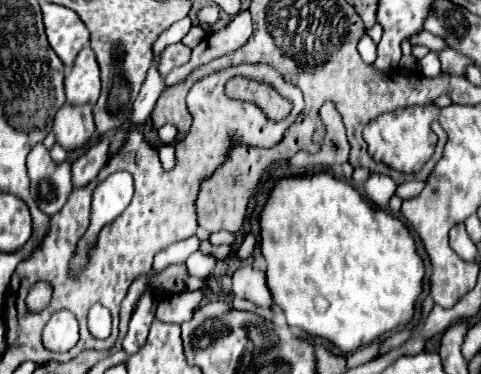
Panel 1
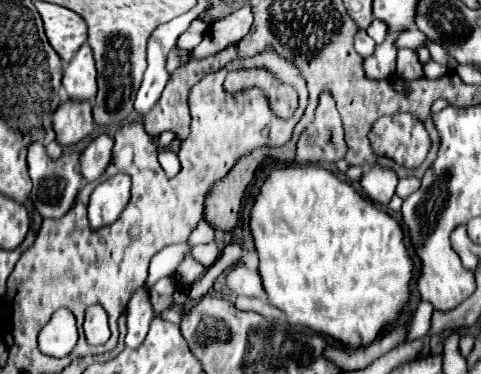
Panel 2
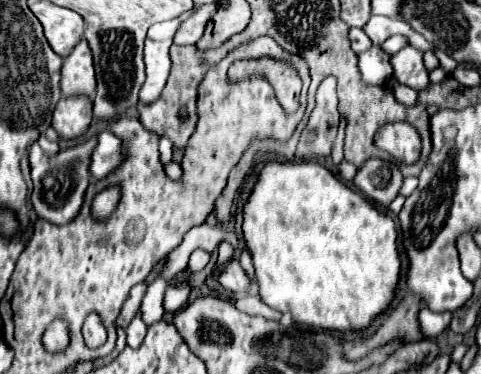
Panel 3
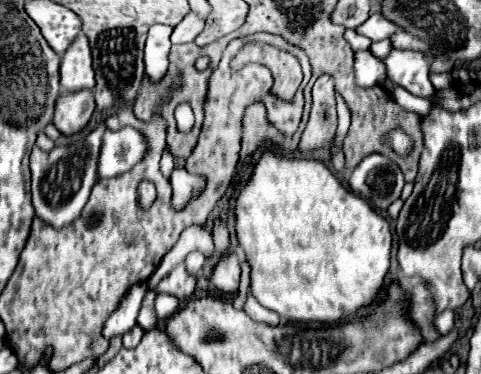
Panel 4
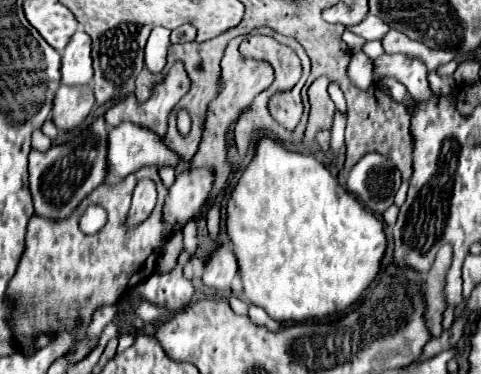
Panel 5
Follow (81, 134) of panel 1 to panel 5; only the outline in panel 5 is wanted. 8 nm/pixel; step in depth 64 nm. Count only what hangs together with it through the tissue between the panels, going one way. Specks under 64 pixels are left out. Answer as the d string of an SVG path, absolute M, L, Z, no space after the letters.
M60 86L54 98L54 124L58 130L74 130L80 126L94 106L94 92L90 86Z

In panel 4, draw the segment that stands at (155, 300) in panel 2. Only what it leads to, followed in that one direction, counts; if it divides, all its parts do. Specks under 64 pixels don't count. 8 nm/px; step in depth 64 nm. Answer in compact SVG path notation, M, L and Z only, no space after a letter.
M147 291L137 317L137 324L143 330L148 331L157 324L157 316L154 310L154 302L157 295L153 291Z

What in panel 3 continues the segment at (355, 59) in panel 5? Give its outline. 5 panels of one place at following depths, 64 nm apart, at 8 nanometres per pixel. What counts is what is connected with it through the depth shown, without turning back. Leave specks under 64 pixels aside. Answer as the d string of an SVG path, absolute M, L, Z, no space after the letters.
M372 46L368 52L358 56L360 62L360 72L362 80L366 84L386 84L392 78L392 64L390 64L390 54L384 52L382 48Z

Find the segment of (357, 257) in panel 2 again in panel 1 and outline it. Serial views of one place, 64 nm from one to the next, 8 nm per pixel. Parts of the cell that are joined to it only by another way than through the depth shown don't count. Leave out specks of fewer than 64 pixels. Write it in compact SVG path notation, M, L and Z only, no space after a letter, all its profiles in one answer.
M318 172L318 174L302 176L302 178L282 178L282 180L278 180L276 188L270 194L270 200L266 202L266 206L262 210L260 228L262 228L260 246L262 246L262 254L266 258L266 264L268 264L268 270L266 270L268 288L272 292L274 304L280 306L282 312L286 314L288 326L300 326L306 334L324 338L324 340L332 342L342 352L354 352L356 348L360 348L364 344L370 344L372 340L384 336L386 332L390 332L390 330L394 330L398 326L406 326L414 318L416 300L422 294L424 276L426 276L426 268L424 268L424 262L422 262L422 258L420 258L420 254L416 250L414 236L412 236L408 226L400 218L394 218L388 212L372 206L370 202L364 202L360 198L360 194L350 184L346 184L342 180L336 180L330 174L326 174L326 172Z

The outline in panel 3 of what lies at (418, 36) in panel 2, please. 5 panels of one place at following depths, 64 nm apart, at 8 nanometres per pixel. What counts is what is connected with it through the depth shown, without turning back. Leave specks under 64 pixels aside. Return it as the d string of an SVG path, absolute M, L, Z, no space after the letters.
M390 36L382 46L384 46L390 54L394 54L394 52L402 50L404 46L408 46L408 38L406 38L406 36Z

